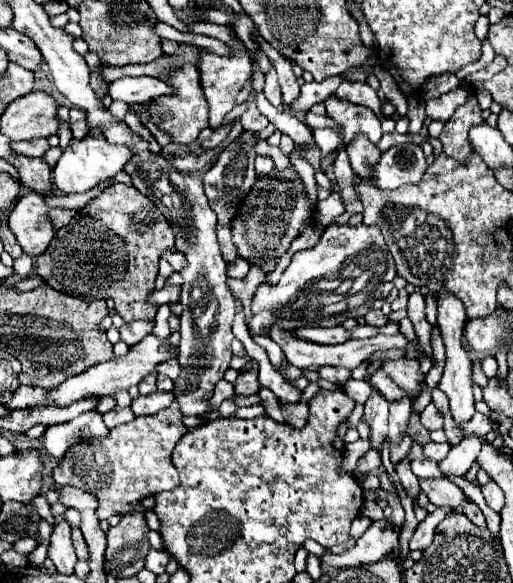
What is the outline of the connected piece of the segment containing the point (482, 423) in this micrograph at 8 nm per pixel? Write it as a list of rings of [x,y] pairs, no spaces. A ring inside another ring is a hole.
[[[475,412],[469,422],[463,422],[463,424],[461,424],[461,428],[463,428],[463,436],[465,436],[465,438],[477,436],[477,438],[483,440],[485,434],[491,430],[491,420],[489,420],[485,414]]]

